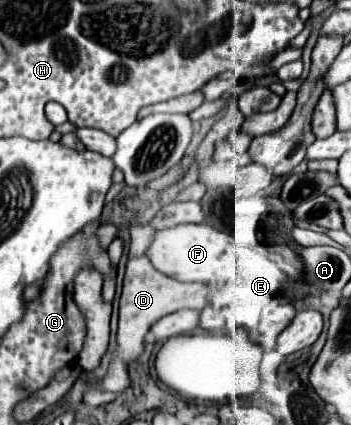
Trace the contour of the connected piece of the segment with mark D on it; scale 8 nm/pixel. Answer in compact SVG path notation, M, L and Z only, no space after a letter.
M141 256L133 258L127 262L127 272L123 280L123 294L119 300L119 330L117 330L117 354L109 366L109 372L99 380L101 390L111 390L111 392L123 392L129 386L129 374L127 374L127 364L137 360L137 356L143 352L143 336L149 332L153 322L157 322L161 316L167 316L171 312L191 308L191 310L203 310L206 306L219 309L219 306L211 304L211 294L217 292L217 287L201 282L179 282L173 280L161 272L157 272L151 262Z

